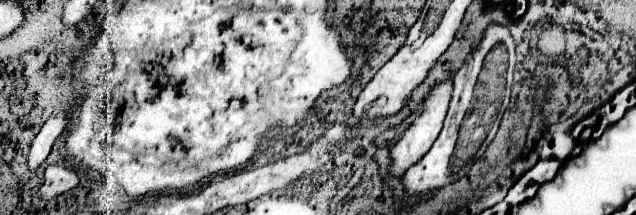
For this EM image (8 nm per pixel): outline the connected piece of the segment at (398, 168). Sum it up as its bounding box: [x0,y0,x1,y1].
[391,77,453,175]

